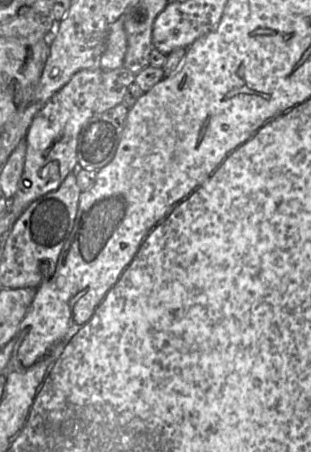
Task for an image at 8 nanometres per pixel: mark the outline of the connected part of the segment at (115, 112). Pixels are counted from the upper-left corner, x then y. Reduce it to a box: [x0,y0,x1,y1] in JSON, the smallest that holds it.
[77,104,129,170]

